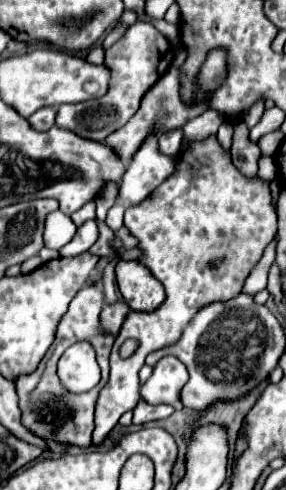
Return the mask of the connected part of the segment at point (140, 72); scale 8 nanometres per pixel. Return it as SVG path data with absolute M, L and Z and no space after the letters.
M136 21L110 49L106 49L104 65L112 75L112 83L108 83L106 95L84 103L60 105L56 115L56 125L74 131L84 139L104 141L112 131L124 127L124 123L128 123L128 119L140 109L142 97L152 87L152 83L156 83L156 79L160 79L168 71L172 59L174 53L168 39L154 25Z

